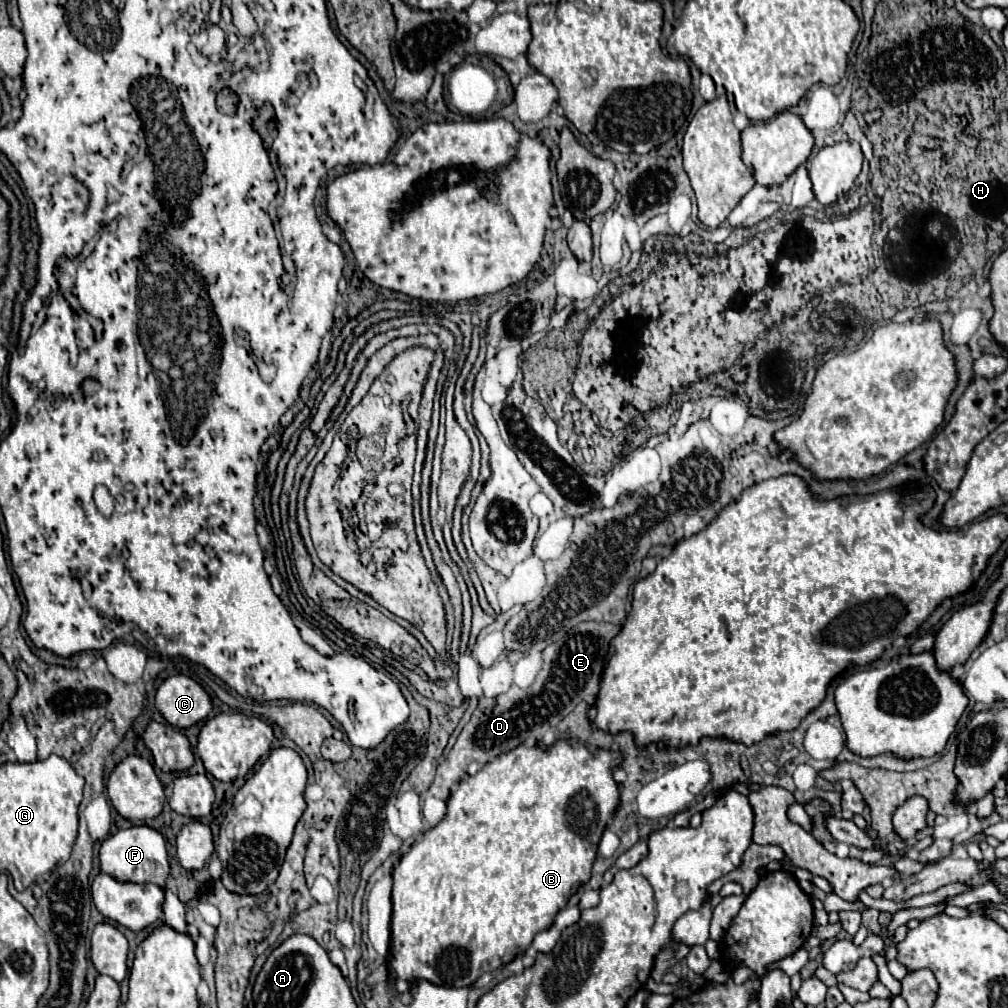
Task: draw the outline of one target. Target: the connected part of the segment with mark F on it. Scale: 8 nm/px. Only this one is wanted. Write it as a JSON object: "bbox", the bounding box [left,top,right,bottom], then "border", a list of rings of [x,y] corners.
{"bbox":[100,825,170,887],"border":[[[134,825],[130,829],[122,829],[110,839],[106,839],[100,847],[100,867],[102,873],[114,877],[116,881],[124,883],[154,883],[158,887],[166,887],[166,877],[170,871],[168,865],[168,851],[164,837],[146,825]]]}

